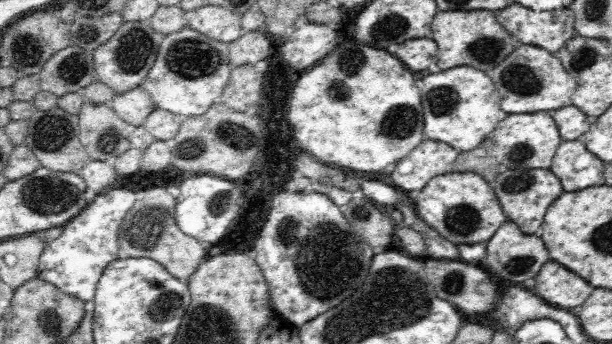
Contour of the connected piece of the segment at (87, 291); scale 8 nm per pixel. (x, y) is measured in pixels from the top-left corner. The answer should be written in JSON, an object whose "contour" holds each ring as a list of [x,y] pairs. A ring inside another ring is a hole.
{"contour":[[[111,188],[100,195],[90,196],[88,204],[64,225],[60,236],[45,242],[37,262],[37,277],[64,295],[74,296],[91,307],[102,274],[123,253],[118,238],[125,214],[136,202],[135,193]]]}

